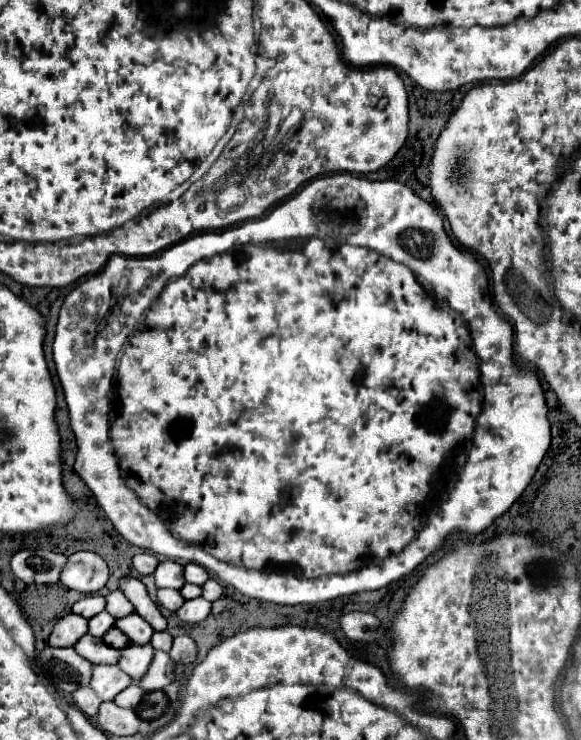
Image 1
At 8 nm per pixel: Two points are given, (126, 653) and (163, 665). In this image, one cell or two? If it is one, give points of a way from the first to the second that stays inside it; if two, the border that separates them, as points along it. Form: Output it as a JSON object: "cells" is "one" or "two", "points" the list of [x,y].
{"cells":"two","points":[[136,683],[137,680],[140,680],[141,676],[144,676],[145,672],[148,670],[149,664],[152,662],[155,650]]}

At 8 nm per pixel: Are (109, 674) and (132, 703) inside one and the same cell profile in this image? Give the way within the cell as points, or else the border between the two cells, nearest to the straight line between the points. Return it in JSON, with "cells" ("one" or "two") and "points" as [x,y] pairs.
{"cells":"two","points":[[114,702],[116,695],[118,695],[120,691],[124,691],[126,687],[132,685],[133,682]]}

